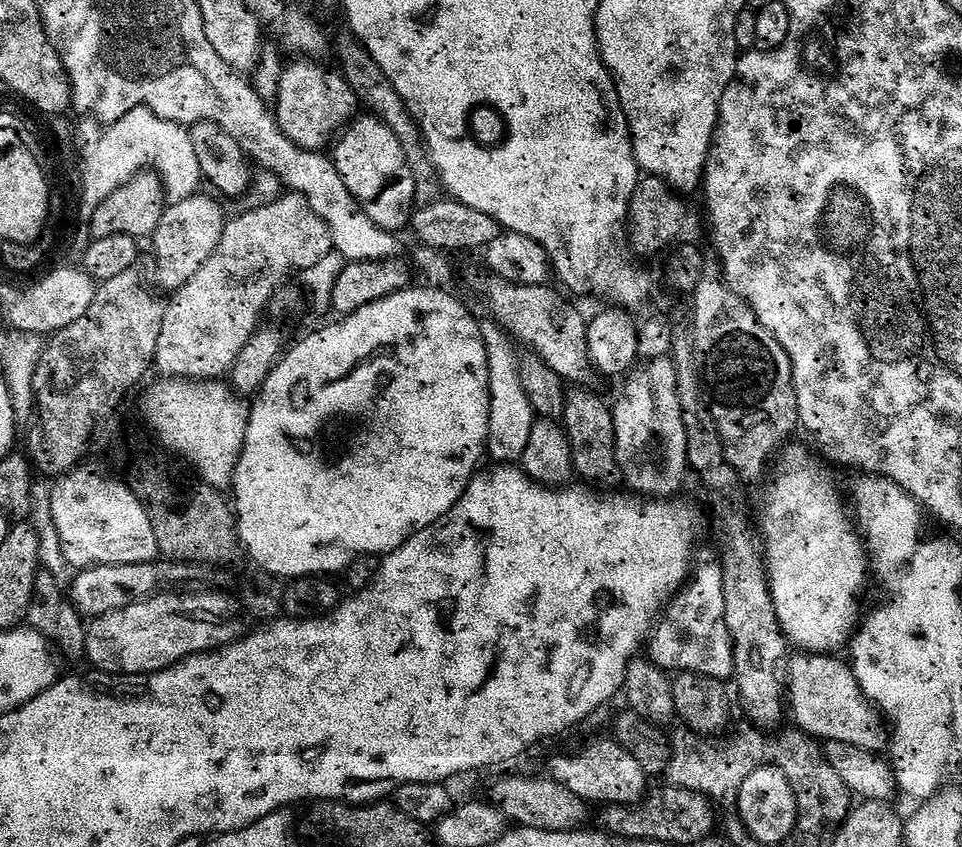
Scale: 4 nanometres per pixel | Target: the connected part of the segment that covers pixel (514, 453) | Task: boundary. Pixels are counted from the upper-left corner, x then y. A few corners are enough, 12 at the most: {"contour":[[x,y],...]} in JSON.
{"contour":[[481,319],[491,396],[486,452],[516,462],[532,403],[500,324]]}

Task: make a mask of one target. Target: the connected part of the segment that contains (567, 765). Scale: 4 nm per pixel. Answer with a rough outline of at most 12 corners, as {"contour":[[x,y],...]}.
{"contour":[[615,739],[549,762],[600,806],[636,806],[646,773]]}

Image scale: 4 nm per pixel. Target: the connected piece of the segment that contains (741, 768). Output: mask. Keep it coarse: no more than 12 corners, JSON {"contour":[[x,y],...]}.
{"contour":[[678,728],[664,771],[675,787],[736,805],[763,764],[784,770],[798,826],[841,823],[852,793],[821,743],[761,729],[718,750]]}

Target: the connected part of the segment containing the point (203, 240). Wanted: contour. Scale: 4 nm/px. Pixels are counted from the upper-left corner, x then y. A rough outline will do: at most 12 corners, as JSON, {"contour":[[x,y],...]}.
{"contour":[[193,194],[169,203],[150,241],[160,280],[182,287],[210,258],[226,213]]}

